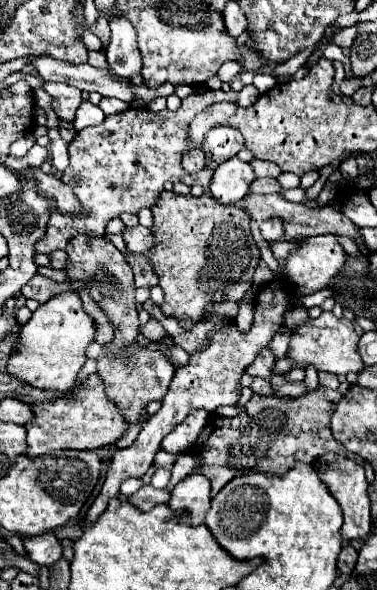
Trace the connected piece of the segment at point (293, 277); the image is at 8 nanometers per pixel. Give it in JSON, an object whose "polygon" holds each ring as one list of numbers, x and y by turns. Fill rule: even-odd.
{"polygon":[[333,236,307,238,299,250,287,258,285,276,299,294,323,290,331,278,347,266,347,252]]}

